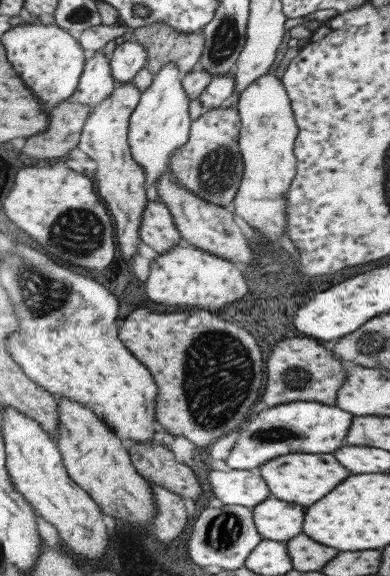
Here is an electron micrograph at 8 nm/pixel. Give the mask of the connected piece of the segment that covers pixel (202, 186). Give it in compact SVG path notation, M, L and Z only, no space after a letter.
M216 107L205 110L189 125L188 139L170 156L167 169L178 184L196 194L198 198L226 207L233 201L242 177L242 156L238 150L240 118L238 110Z

